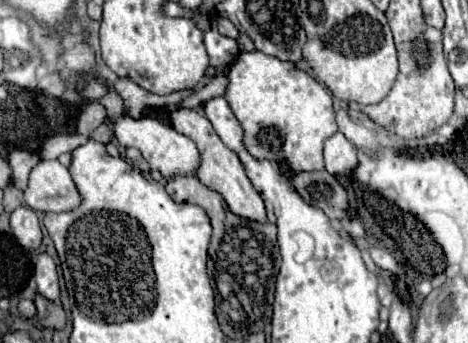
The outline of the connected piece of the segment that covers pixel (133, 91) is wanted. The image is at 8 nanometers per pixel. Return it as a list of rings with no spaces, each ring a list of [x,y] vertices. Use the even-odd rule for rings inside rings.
[[[118,78],[114,88],[122,96],[124,108],[128,110],[128,114],[132,118],[142,116],[152,106],[178,104],[178,102],[182,102],[182,100],[186,100],[186,98],[190,98],[194,94],[194,90],[180,90],[180,92],[170,94],[170,96],[158,96],[158,94],[152,94],[152,92],[140,88],[138,84],[134,84],[132,80],[126,80],[126,78]]]

